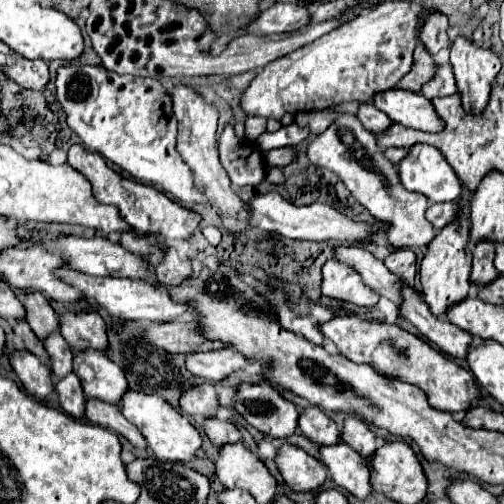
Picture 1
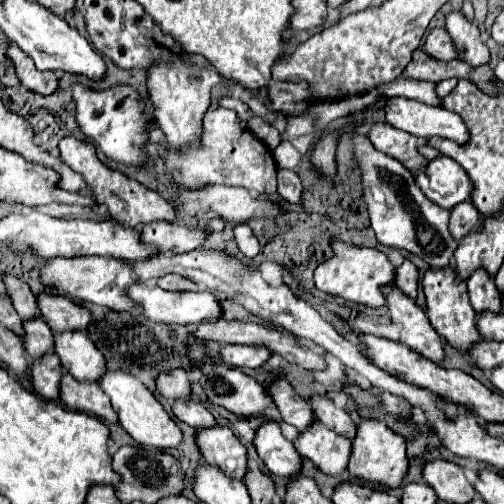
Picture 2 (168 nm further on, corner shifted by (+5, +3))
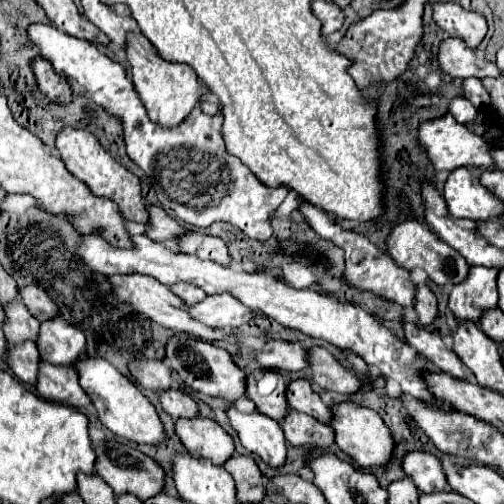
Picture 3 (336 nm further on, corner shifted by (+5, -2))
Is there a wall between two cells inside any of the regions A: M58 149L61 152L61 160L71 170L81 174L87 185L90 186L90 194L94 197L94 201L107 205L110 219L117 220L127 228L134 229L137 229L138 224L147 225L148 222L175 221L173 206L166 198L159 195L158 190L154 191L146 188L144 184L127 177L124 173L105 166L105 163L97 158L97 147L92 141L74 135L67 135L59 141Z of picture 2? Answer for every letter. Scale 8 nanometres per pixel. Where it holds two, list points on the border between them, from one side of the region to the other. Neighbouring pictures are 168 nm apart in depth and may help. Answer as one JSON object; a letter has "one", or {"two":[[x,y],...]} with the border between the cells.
{"A":"one"}

